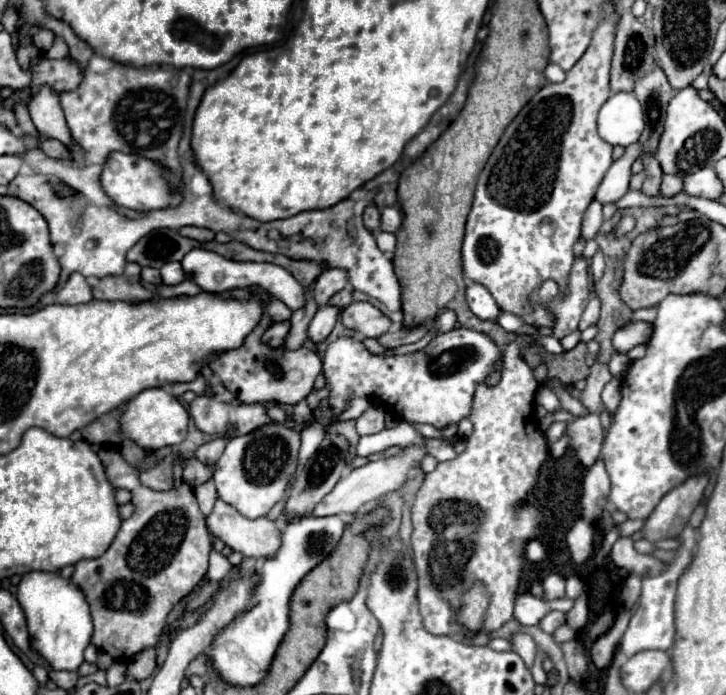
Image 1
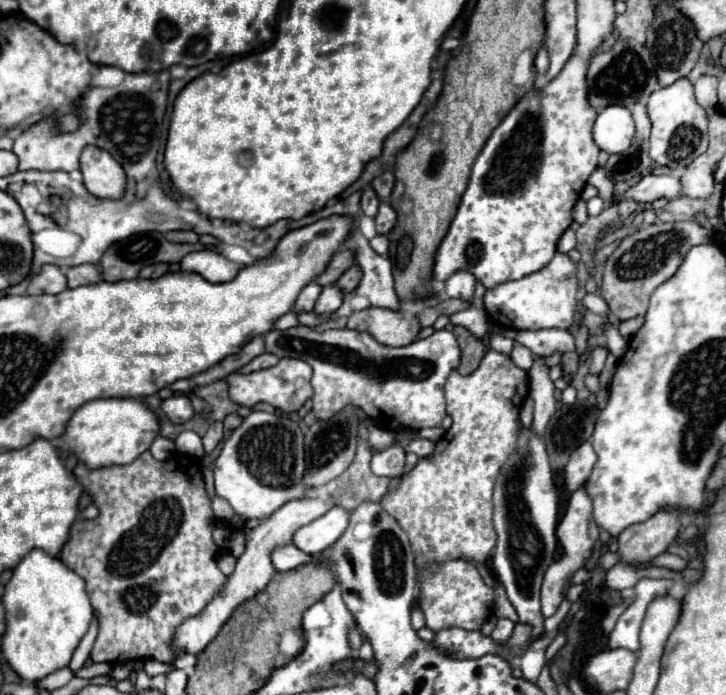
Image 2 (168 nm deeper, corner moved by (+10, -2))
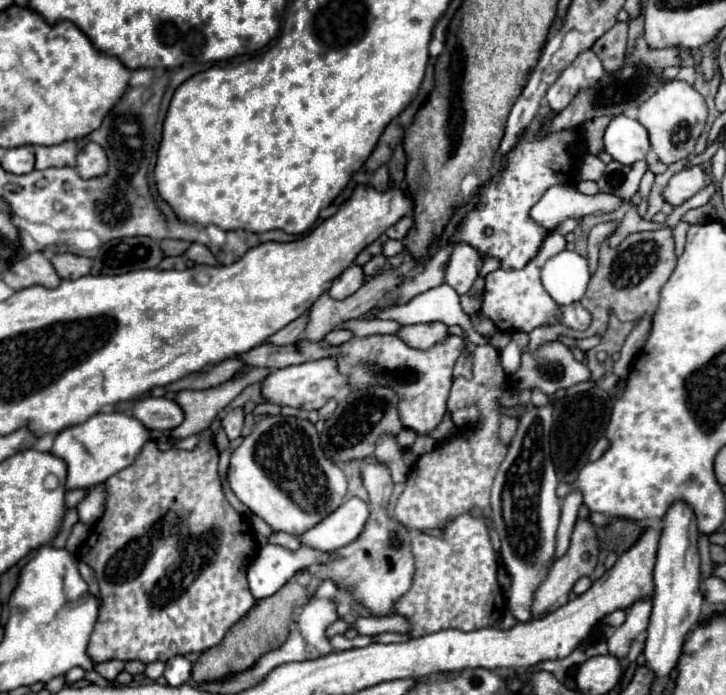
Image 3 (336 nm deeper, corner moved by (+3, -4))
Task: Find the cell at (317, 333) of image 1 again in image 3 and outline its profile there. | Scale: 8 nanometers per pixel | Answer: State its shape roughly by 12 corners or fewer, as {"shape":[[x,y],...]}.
{"shape":[[350,265],[330,287],[334,299],[346,299],[362,287],[366,275]]}

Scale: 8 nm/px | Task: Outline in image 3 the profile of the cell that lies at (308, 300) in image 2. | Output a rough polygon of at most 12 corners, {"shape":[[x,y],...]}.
{"shape":[[308,313],[288,323],[266,339],[276,347],[296,343],[308,321]]}

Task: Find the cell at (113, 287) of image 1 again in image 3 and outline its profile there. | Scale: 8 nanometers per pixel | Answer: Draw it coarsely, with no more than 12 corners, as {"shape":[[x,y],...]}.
{"shape":[[52,253],[62,279],[90,273],[92,259],[74,253]]}

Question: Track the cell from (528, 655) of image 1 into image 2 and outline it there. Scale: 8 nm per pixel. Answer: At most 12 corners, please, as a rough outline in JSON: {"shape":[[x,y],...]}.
{"shape":[[497,619],[491,639],[497,645],[507,645],[515,623],[511,619]]}

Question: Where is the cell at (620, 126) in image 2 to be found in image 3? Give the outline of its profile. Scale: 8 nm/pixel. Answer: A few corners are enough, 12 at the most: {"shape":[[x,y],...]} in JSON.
{"shape":[[626,115],[612,117],[604,147],[632,165],[650,151],[648,131]]}

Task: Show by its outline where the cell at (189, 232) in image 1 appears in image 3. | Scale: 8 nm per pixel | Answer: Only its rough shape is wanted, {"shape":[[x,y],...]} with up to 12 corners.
{"shape":[[160,241],[160,249],[164,257],[182,255],[190,243],[174,241]]}

